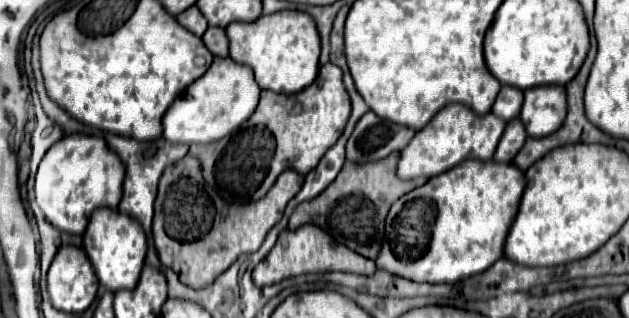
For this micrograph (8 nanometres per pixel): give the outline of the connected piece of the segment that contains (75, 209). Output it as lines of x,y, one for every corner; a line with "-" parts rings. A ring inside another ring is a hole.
69,135
63,137
61,141
57,141
43,157
37,177
35,177
35,197
37,197
37,205
43,211
45,219
59,231
63,233
71,233
71,235
83,235
87,223
89,223
89,215
91,211
99,209
99,207
109,207
109,209
117,209
121,195
123,195
123,177
125,177
125,169
123,163
119,161
119,157
115,157
115,153
111,153
111,149
107,147
107,143
101,137
89,137
89,135

